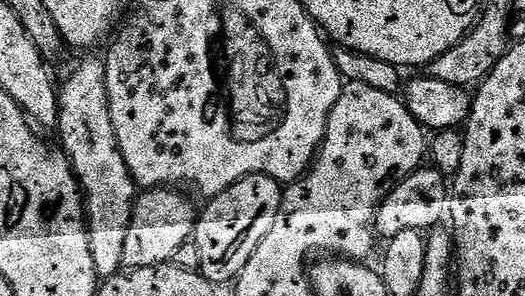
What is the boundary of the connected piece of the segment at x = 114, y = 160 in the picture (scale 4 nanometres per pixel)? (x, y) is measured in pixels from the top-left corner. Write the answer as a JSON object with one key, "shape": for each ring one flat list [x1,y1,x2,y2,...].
{"shape":[[98,57,88,58,76,66,76,71,69,76,58,90,60,96,60,134,59,145,68,156,80,182,80,189,84,196,84,208,88,219,88,235,90,236,90,254,94,256,94,268,97,279,113,278,121,273,124,261,122,252,126,252,126,232,130,232,130,220,132,210,136,207,138,187,132,178,131,172,126,168,126,160,120,151,120,145,114,132,114,124,110,120,110,108,108,107,108,93,106,92,106,76,104,75,104,63]]}

